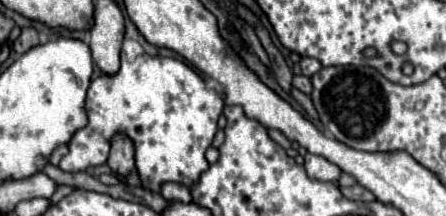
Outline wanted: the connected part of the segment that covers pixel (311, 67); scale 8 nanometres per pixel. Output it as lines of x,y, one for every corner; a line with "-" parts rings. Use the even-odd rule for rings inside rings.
304,57
304,59
300,61
300,69
302,69
302,73
304,73
306,77
312,77
314,73
318,73
318,71
322,69
322,65
320,65
320,61
318,61
318,59

